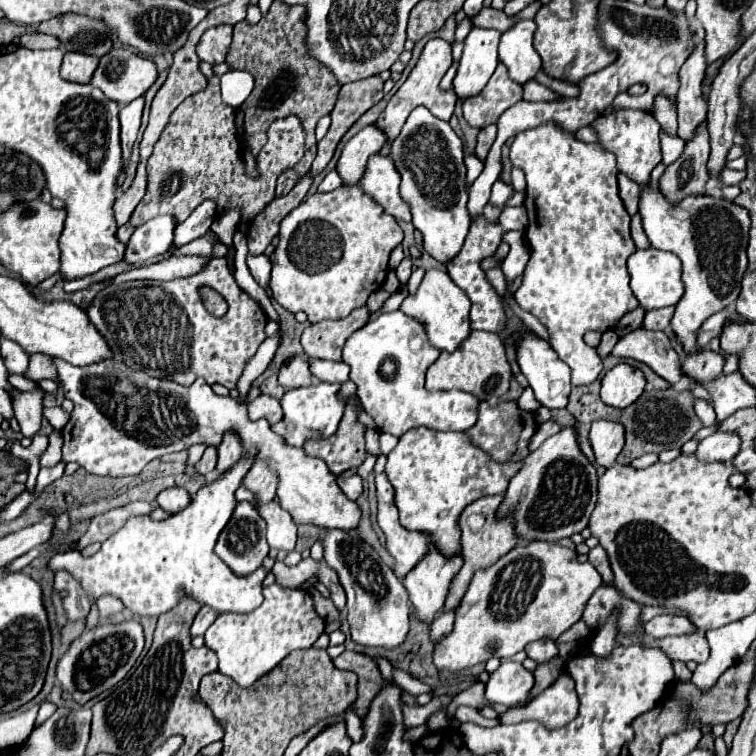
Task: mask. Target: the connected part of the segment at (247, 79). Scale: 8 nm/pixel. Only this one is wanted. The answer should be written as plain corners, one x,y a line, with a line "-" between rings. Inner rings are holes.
229,70
227,74
221,76
223,102
233,108
239,108
251,94
251,90
253,90
253,76
249,72

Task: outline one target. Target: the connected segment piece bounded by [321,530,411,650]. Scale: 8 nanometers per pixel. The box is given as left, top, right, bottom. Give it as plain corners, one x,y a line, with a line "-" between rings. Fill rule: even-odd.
325,530
323,532
325,562
331,566
341,586
347,592
347,622
351,626
351,640
365,648
399,648
409,632
409,596
403,582
393,574
375,550
355,534
345,534
343,530

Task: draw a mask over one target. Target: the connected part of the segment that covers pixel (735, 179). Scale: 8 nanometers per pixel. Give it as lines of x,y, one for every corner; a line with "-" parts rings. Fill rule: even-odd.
725,167
720,174
720,180
725,186
731,186
731,184
739,184
743,178
746,177
747,172
731,170

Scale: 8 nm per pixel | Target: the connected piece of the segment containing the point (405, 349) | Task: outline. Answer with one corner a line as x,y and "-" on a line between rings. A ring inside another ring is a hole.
401,310
379,314
367,326
353,332
343,346
343,362
351,368
351,380
357,386
357,396
365,412
375,420
381,432
389,432
397,438
419,426
441,432
465,432
477,422
481,400
473,398
473,394
425,390
425,370
437,356
439,352
429,346
423,326

